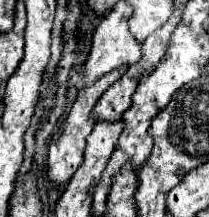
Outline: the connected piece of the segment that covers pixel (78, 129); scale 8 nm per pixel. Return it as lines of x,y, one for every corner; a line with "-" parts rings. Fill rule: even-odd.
124,65
124,69
116,69
116,73
108,73
104,79
100,79
96,85
92,85
92,87
84,87
80,93
78,93
78,97
76,97
76,103
74,103
74,107
72,107
72,111
68,113
68,117
66,117
66,121
64,121
64,125
62,125
62,131
60,131
60,135
58,137
52,137
52,141
50,141
50,147
48,147
48,179
54,183
54,185
66,185
70,179
72,179
72,175
76,173
76,169
82,165
82,155
84,155
84,147
86,147
86,137
90,135
90,131
92,131
92,127
94,127
94,123
90,121
90,111
94,109
94,105
96,105
96,101
100,99
100,95
110,87
110,85
114,85
122,75
124,75
124,71
126,71
128,67

